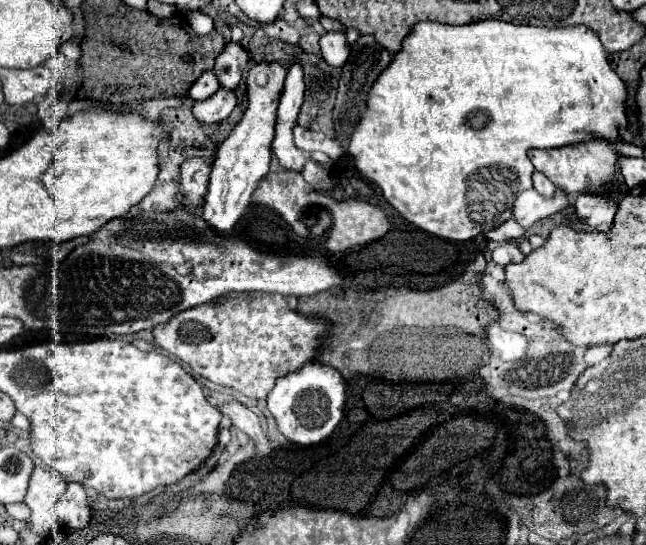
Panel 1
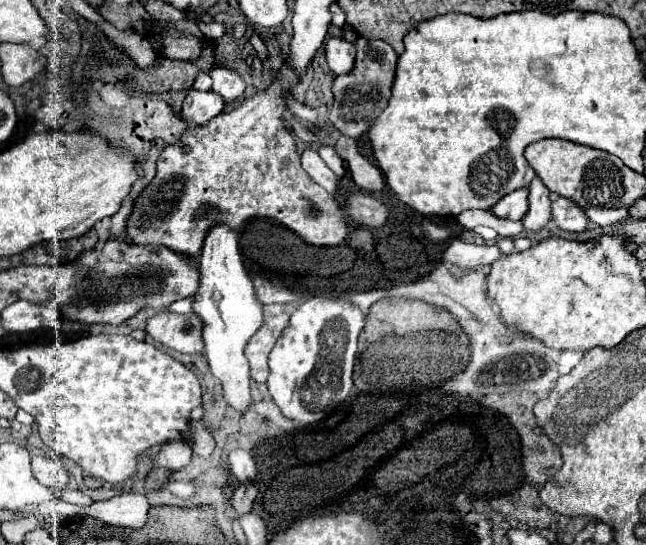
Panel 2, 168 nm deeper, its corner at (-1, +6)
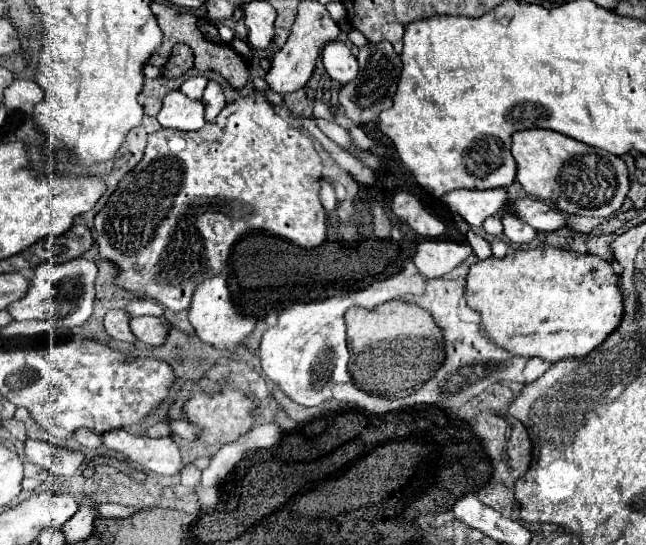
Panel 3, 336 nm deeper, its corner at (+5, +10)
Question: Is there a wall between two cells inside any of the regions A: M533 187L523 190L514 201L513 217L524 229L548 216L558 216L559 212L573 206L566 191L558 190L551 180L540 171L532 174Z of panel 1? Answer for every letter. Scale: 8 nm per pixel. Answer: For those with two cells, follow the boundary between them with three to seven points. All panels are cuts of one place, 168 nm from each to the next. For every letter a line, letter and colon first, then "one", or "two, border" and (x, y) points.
A: two, border (533, 186), (540, 194), (548, 197), (557, 190)

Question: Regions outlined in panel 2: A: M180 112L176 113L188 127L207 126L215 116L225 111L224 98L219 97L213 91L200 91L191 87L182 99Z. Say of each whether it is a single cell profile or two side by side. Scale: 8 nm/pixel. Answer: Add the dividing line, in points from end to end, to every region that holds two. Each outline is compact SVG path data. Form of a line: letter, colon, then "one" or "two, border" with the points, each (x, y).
A: one

